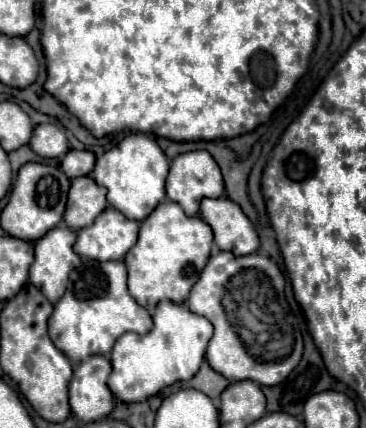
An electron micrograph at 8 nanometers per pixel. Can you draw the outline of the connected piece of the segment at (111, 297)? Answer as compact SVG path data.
M85 261L71 273L69 287L49 317L49 337L73 365L91 355L107 355L113 343L127 331L143 335L149 333L151 327L153 319L149 311L129 295L123 261Z

